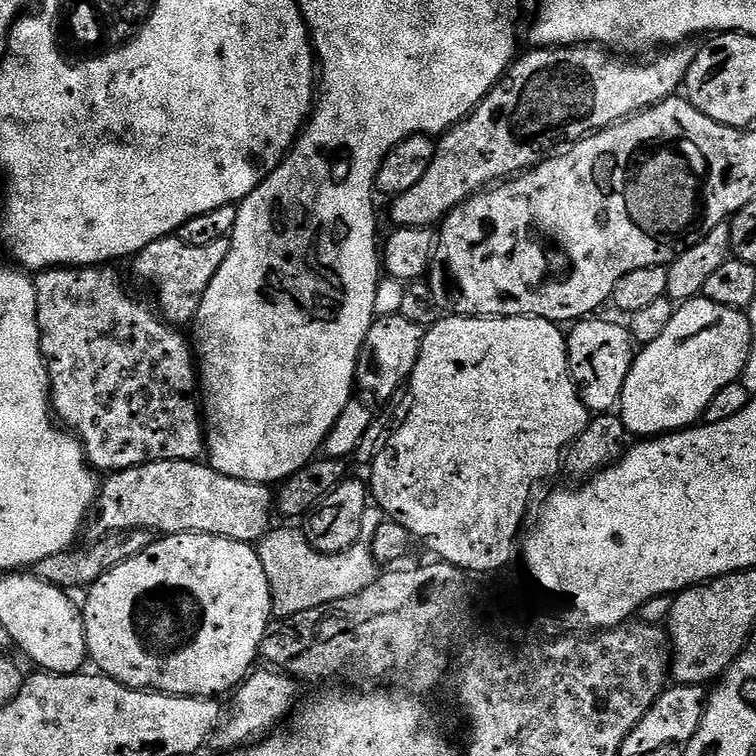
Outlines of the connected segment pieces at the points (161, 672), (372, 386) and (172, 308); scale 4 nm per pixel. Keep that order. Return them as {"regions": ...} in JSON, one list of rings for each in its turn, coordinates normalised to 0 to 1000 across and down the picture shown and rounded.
{"regions":[[[[242,704],[241,706],[222,706],[208,713],[197,725],[188,728],[177,738],[151,749],[135,765],[115,779],[116,795],[108,799],[114,849],[120,877],[127,877],[134,890],[148,899],[164,905],[169,910],[214,915],[218,921],[263,921],[266,923],[291,923],[295,915],[306,917],[316,910],[335,888],[337,873],[344,868],[344,856],[356,825],[362,819],[360,808],[360,782],[357,770],[352,765],[352,754],[347,754],[344,731],[335,721],[315,717],[304,712],[294,712],[283,706],[266,704]]],[[[504,418],[493,422],[476,459],[476,472],[471,476],[470,512],[497,529],[513,529],[524,519],[529,507],[538,504],[553,479],[556,459],[561,451],[562,435],[526,418]]],[[[226,311],[198,320],[198,325],[180,335],[173,349],[181,368],[196,370],[197,378],[206,385],[205,401],[212,417],[229,431],[249,431],[259,422],[272,378],[278,378],[283,362],[288,362],[288,352],[299,347],[300,335],[302,317],[276,320],[272,325],[246,325],[246,320]]]]}

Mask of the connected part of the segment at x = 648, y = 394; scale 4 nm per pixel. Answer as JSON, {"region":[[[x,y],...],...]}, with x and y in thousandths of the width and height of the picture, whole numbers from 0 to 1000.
{"region":[[[930,394],[903,398],[896,406],[892,421],[886,421],[886,431],[881,431],[881,438],[841,467],[841,478],[836,480],[817,536],[817,549],[827,566],[837,578],[861,579],[917,565],[930,552],[934,537],[944,532],[944,521],[983,499],[989,470],[997,458],[995,444],[997,435],[989,425],[988,411],[950,405],[950,399]]]}

